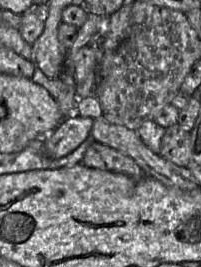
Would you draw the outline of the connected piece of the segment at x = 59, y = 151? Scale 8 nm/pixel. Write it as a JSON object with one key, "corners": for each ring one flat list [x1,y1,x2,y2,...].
{"corners":[[81,115,64,118,59,126,44,138,47,156,58,159,73,152,90,136,94,120]]}

